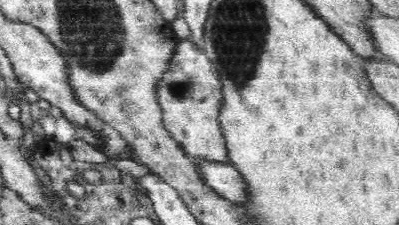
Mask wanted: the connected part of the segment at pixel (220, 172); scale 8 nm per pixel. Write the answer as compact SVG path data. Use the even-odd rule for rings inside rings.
M186 154L187 157L190 157L190 162L192 162L192 165L194 166L194 169L197 171L198 176L200 176L201 182L207 186L207 188L210 188L217 196L220 196L221 198L224 198L225 200L228 200L229 202L235 203L235 204L239 204L242 202L243 198L244 198L244 186L242 185L242 180L241 177L239 176L239 173L230 165L230 163L228 161L215 161L215 160L211 160L211 159L207 159L207 158L203 158L203 157L191 157L188 156Z

